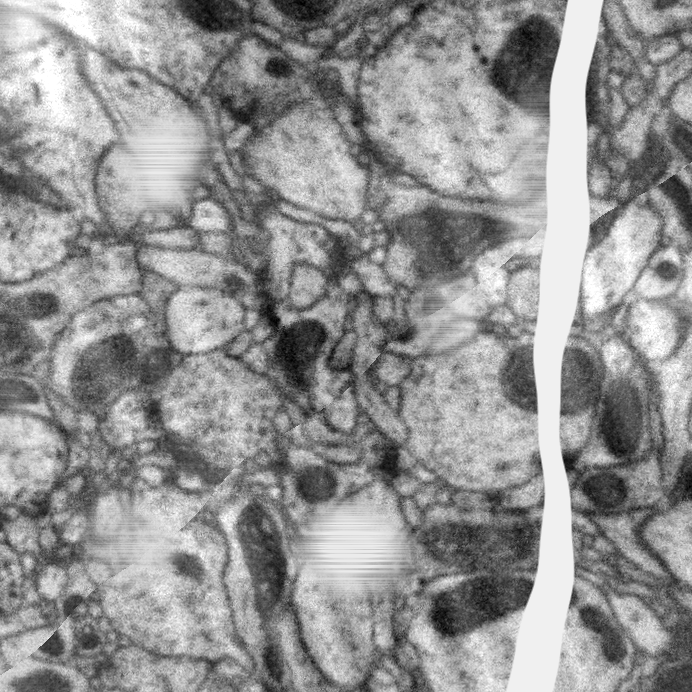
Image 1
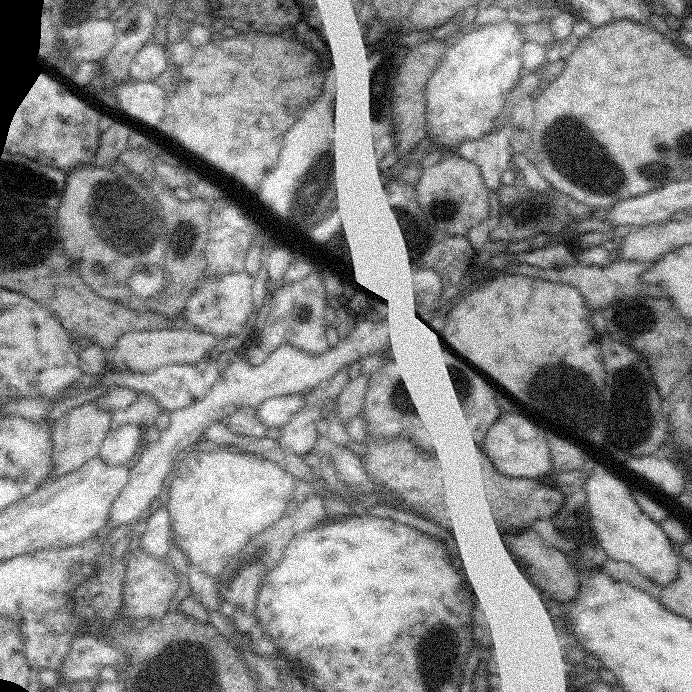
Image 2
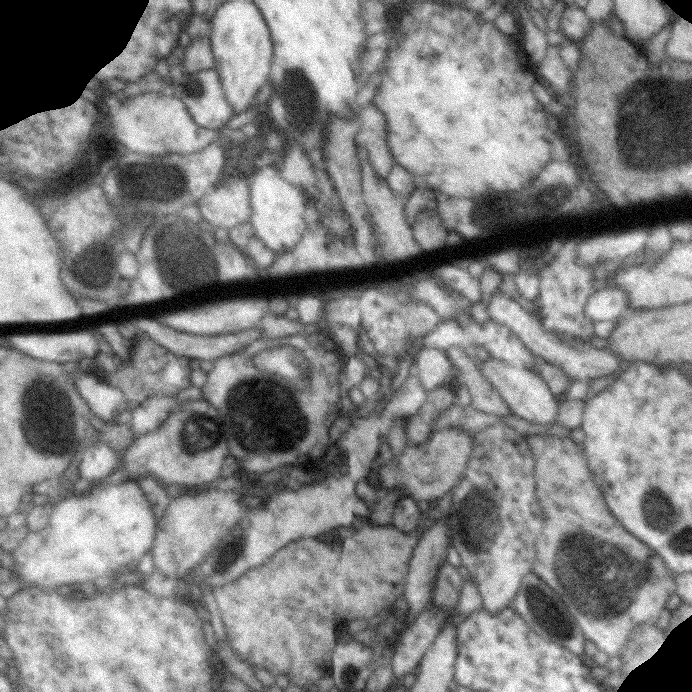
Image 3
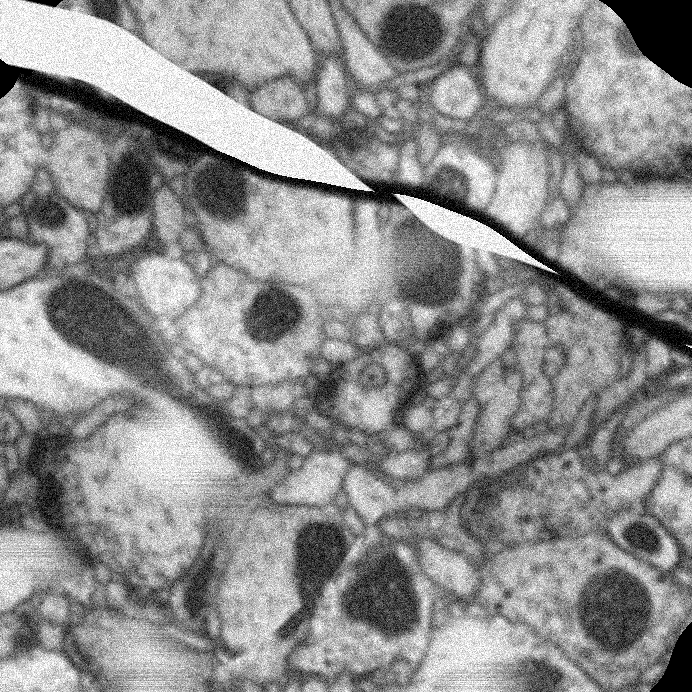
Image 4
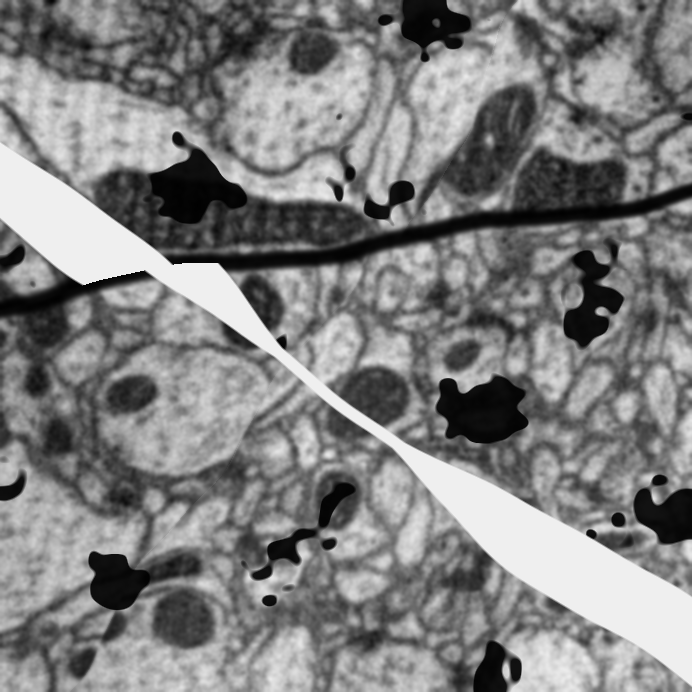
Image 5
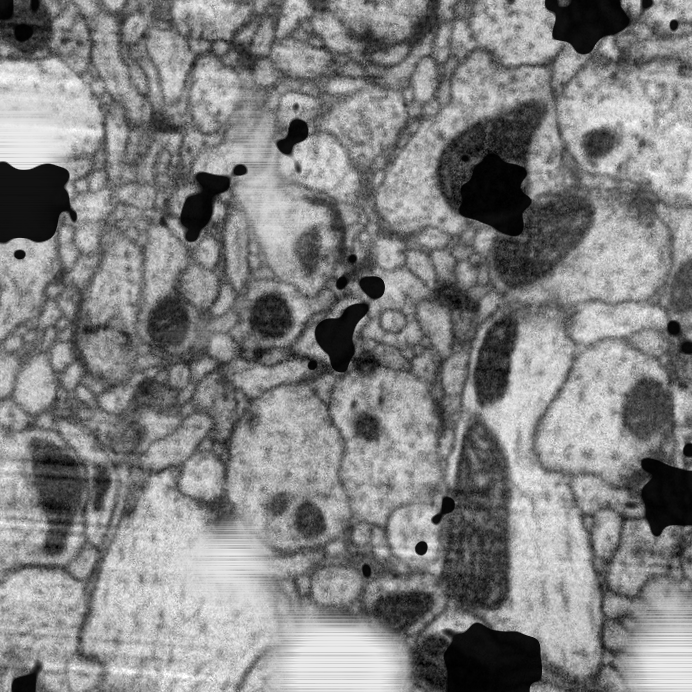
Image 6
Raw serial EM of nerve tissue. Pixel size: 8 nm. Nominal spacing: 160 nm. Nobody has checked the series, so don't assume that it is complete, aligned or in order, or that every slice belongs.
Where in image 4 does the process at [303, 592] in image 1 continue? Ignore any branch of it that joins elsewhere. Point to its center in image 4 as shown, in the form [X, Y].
[523, 52]

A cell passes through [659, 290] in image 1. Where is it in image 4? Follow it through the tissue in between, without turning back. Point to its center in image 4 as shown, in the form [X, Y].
[55, 221]

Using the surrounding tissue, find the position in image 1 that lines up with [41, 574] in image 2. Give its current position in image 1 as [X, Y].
[125, 27]

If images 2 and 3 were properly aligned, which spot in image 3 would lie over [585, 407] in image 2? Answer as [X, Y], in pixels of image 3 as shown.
[165, 231]

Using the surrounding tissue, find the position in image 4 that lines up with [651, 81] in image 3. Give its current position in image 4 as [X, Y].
[102, 682]

